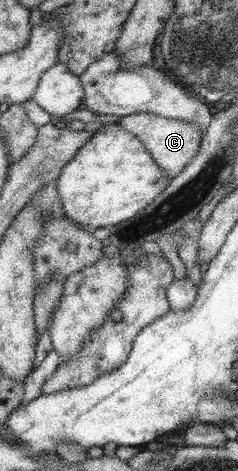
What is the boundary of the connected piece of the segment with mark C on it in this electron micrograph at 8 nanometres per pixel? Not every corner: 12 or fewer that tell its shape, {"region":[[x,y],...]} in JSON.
{"region":[[122,116],[169,179],[195,156],[203,136],[195,122]]}

